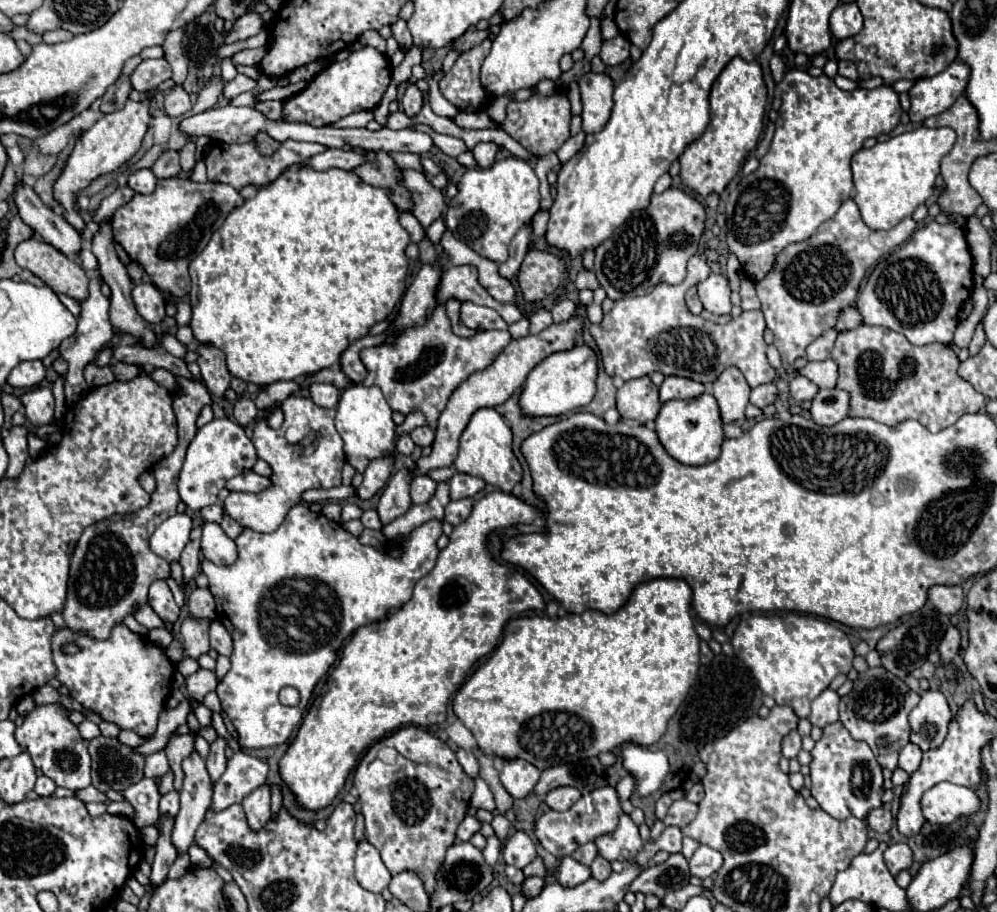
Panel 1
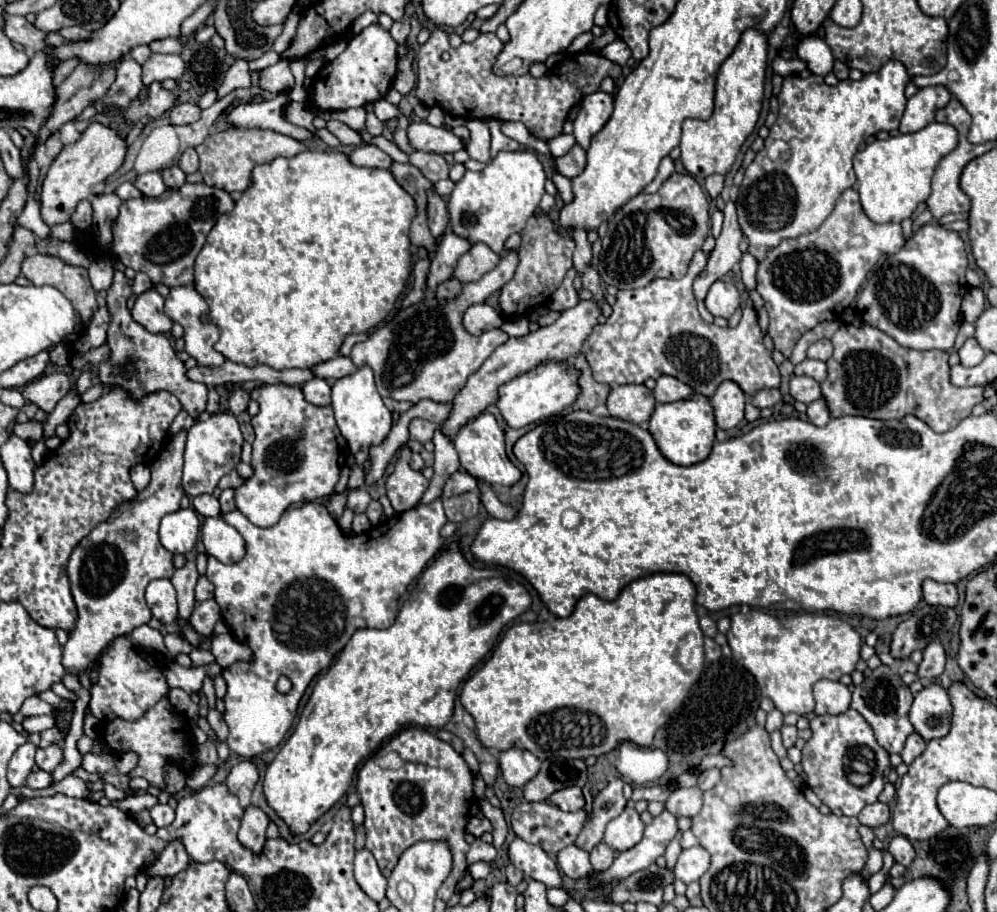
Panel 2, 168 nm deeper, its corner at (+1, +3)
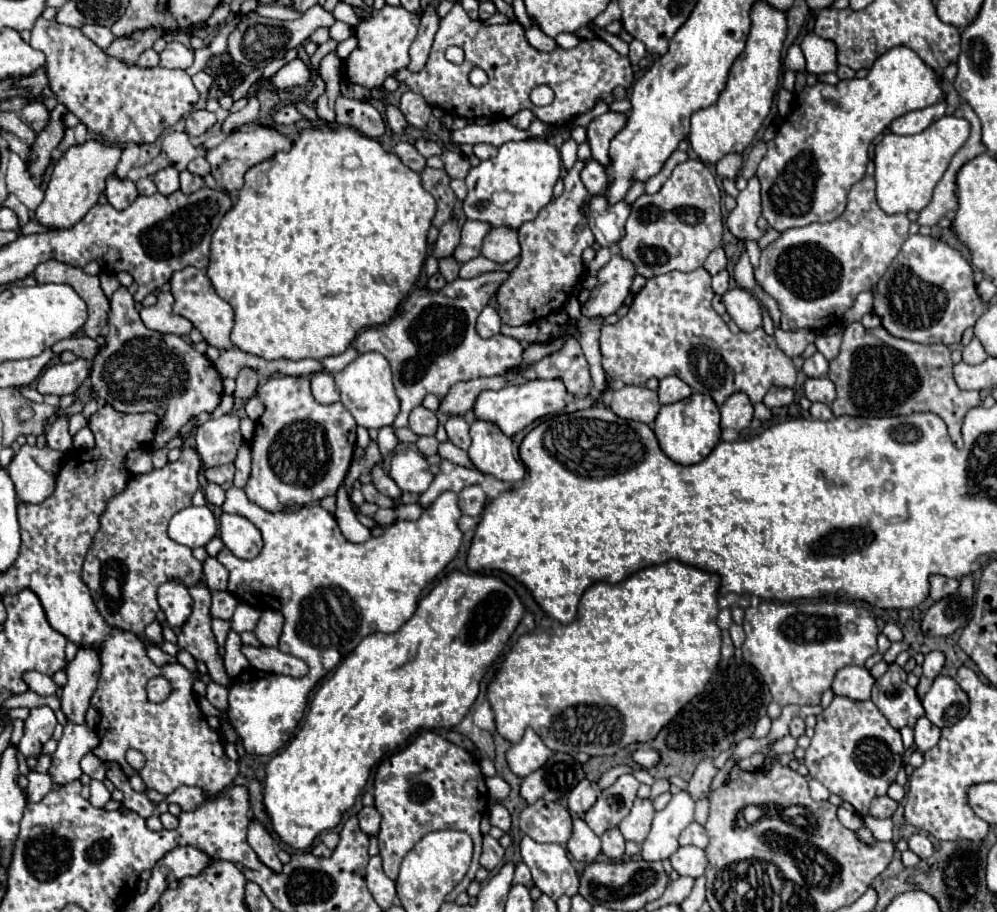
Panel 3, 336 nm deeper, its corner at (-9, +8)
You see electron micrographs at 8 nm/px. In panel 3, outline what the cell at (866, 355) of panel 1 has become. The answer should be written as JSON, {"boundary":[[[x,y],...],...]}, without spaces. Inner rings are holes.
{"boundary":[[[850,323],[844,327],[844,339],[842,339],[842,349],[840,355],[830,361],[830,371],[828,379],[836,385],[838,397],[832,403],[832,413],[836,417],[842,415],[852,415],[852,417],[892,417],[892,415],[910,415],[910,413],[924,413],[932,411],[940,415],[948,431],[952,435],[952,441],[956,447],[960,447],[960,427],[962,427],[962,417],[972,409],[980,405],[980,395],[978,391],[962,391],[958,389],[954,377],[952,377],[952,359],[950,351],[946,345],[920,345],[912,343],[906,339],[898,339],[890,335],[884,327],[876,329],[866,329],[862,323]]]}

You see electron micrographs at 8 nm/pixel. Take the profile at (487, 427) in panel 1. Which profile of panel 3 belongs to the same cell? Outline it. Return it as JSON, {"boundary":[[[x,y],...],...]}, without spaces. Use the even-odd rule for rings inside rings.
{"boundary":[[[474,421],[470,425],[470,437],[472,445],[468,455],[478,471],[508,483],[522,481],[526,469],[514,459],[512,439],[502,435],[496,425],[488,421]]]}

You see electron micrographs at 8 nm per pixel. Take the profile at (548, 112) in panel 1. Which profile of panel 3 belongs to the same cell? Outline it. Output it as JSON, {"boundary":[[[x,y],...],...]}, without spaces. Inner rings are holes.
{"boundary":[[[460,3],[452,7],[452,11],[442,19],[440,29],[434,37],[434,45],[430,57],[422,71],[396,71],[396,81],[408,85],[410,91],[422,95],[428,105],[442,109],[454,117],[478,119],[488,117],[494,121],[510,119],[522,109],[530,109],[538,119],[550,125],[566,125],[570,119],[588,113],[600,99],[604,103],[612,103],[612,91],[616,87],[628,89],[634,81],[634,73],[630,61],[614,51],[604,39],[582,39],[574,49],[556,47],[550,53],[542,53],[534,49],[524,35],[524,27],[516,21],[506,25],[488,25],[480,19],[470,19]],[[450,45],[458,45],[464,49],[466,57],[462,65],[452,65],[446,61],[444,51]],[[480,67],[488,75],[488,83],[482,87],[474,87],[468,79],[470,71]],[[538,85],[548,85],[554,89],[554,103],[548,107],[534,107],[530,103],[530,91]]]}

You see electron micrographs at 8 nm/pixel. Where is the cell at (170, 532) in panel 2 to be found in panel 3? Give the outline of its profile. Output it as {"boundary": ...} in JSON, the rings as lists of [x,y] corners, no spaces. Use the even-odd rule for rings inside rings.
{"boundary":[[[188,507],[170,519],[168,535],[190,549],[204,547],[218,533],[216,517],[208,507]]]}

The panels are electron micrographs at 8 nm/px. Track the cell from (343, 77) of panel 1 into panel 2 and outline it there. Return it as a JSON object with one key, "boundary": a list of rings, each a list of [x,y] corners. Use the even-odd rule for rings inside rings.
{"boundary":[[[380,24],[368,26],[348,42],[346,50],[338,58],[322,66],[322,70],[314,76],[310,104],[322,112],[336,112],[366,106],[384,98],[398,70],[396,48],[398,44],[390,38],[388,30],[384,30]]]}

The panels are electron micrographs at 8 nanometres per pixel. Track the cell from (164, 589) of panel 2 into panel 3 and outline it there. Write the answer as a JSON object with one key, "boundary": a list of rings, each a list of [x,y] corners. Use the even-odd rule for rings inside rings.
{"boundary":[[[168,581],[158,589],[160,609],[166,613],[170,627],[182,627],[192,615],[192,597],[182,583]]]}

